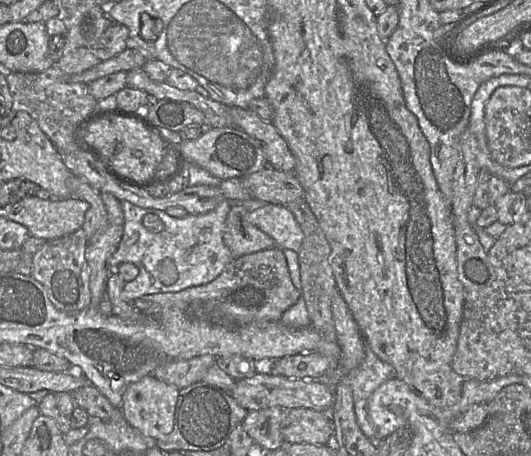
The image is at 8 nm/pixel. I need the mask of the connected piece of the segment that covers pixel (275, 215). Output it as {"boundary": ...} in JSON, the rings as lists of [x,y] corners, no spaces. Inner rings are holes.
{"boundary":[[[266,204],[248,212],[246,220],[274,239],[276,247],[294,252],[300,250],[304,233],[294,215],[285,206]]]}

